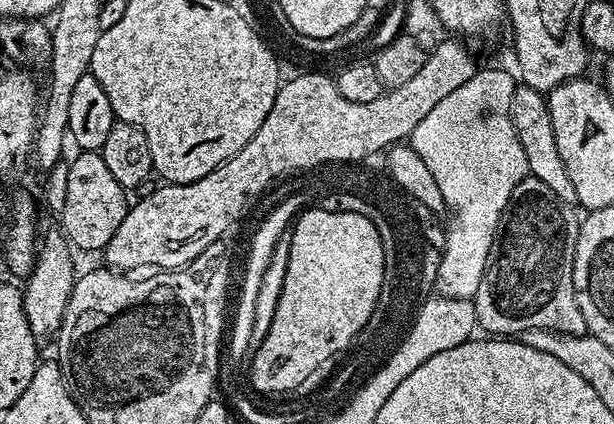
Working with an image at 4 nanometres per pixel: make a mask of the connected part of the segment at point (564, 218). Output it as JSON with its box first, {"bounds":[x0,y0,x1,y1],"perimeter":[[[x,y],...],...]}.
{"bounds":[473,176,587,338],"perimeter":[[[526,176],[516,186],[516,190],[512,190],[512,198],[508,202],[508,206],[496,226],[492,250],[488,254],[488,262],[484,270],[484,278],[480,282],[480,286],[473,298],[475,312],[478,315],[477,327],[481,331],[486,331],[483,333],[489,334],[494,338],[514,338],[517,337],[518,333],[527,332],[533,328],[547,328],[553,332],[563,332],[564,334],[587,335],[584,314],[580,314],[580,306],[576,302],[576,294],[574,293],[574,255],[576,254],[578,226],[580,223],[580,216],[577,216],[574,210],[576,210],[574,204],[569,204],[560,198],[556,198],[556,194],[552,194],[552,190],[548,190],[548,186],[544,186],[544,182],[540,182],[540,178],[536,178],[535,176]]]}

